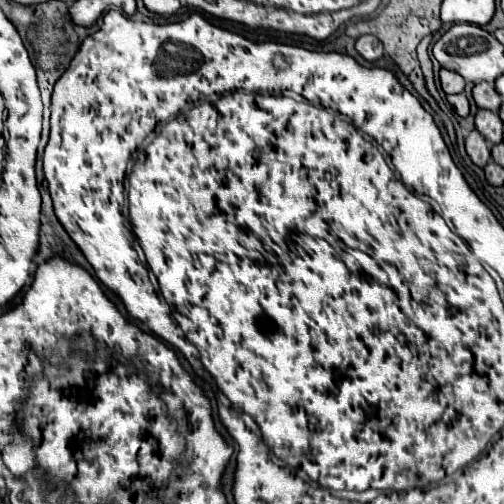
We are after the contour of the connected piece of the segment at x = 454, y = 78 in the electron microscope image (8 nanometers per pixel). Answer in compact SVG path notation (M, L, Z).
M440 69L440 85L442 85L442 91L446 95L464 91L464 79L460 79L460 75L456 75L448 69Z

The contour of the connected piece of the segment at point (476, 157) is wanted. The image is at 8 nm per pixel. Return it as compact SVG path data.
M476 129L466 139L466 153L472 159L472 163L478 167L484 167L490 159L490 147L488 147L486 139L480 137L480 133Z

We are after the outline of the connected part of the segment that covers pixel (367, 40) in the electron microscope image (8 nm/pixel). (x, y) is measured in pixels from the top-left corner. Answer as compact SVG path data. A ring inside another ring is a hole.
M364 35L364 37L358 37L356 41L356 51L370 63L378 61L382 55L384 55L384 49L382 49L382 43L372 37L372 35Z

